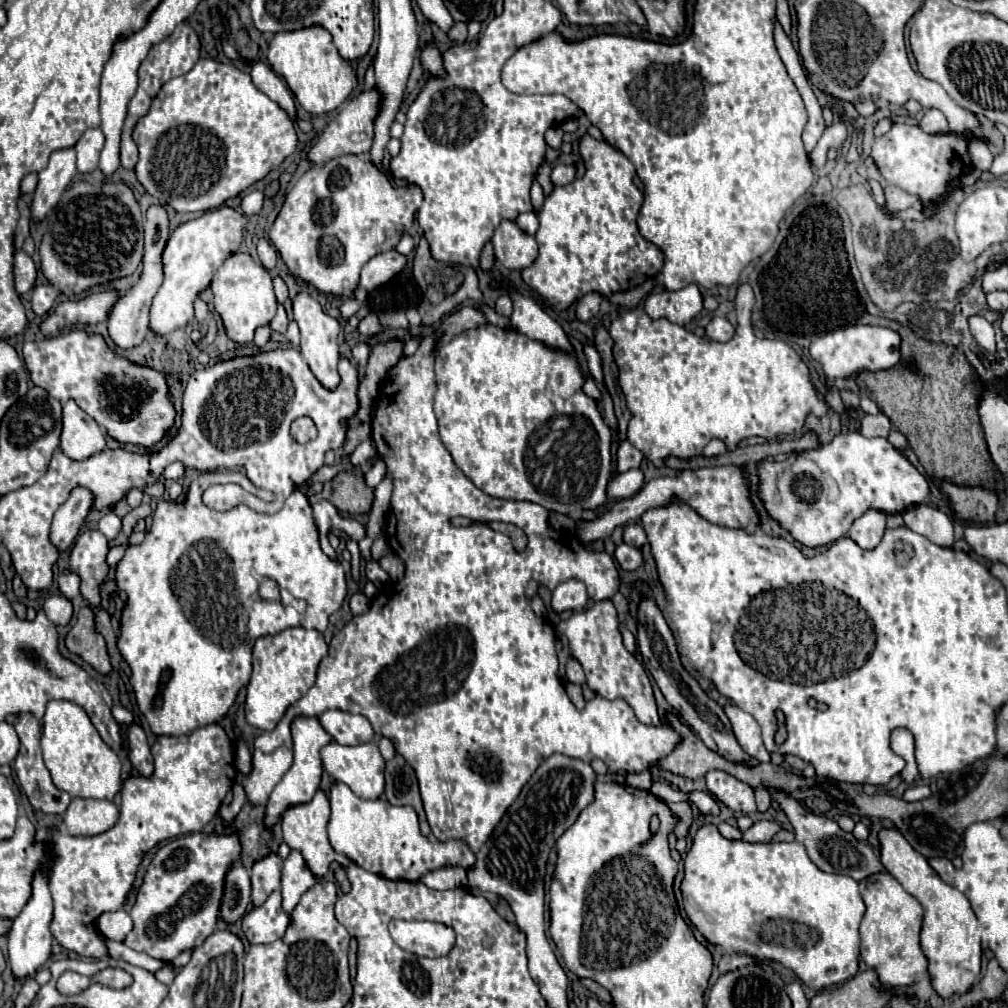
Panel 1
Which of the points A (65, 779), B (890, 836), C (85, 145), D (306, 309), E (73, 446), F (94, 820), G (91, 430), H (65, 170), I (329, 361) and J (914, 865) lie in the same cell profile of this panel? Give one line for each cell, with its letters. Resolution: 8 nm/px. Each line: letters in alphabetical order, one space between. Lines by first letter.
A
B J
C
D I
E G
F
H

